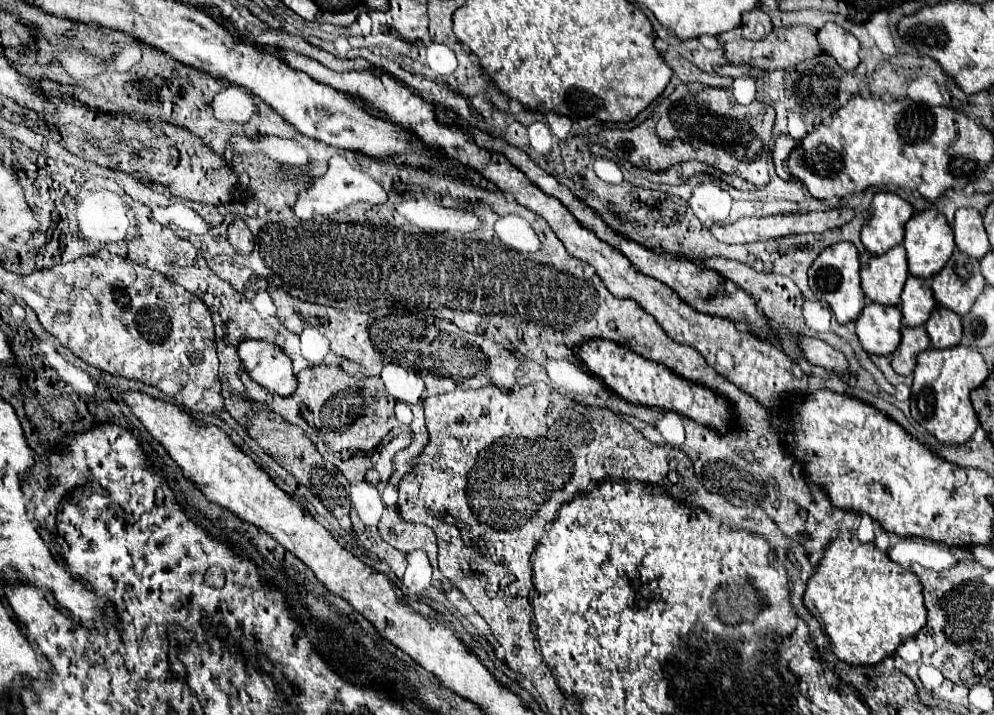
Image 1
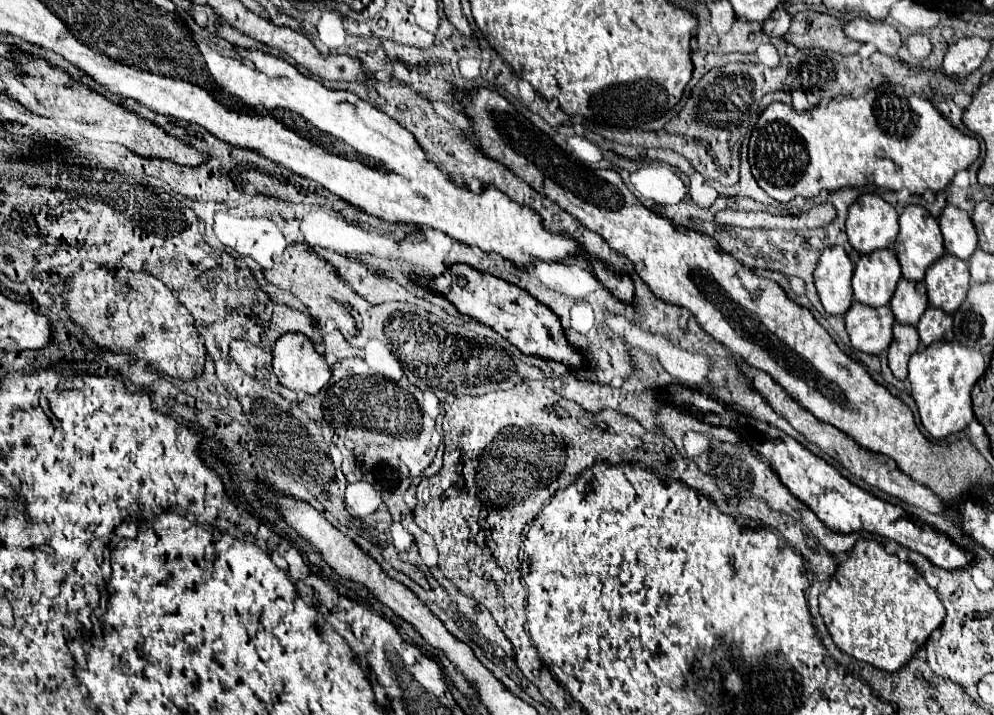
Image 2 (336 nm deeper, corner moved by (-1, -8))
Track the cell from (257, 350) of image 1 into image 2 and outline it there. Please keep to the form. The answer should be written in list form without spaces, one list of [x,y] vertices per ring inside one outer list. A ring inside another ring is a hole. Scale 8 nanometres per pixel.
[[[284,333],[272,349],[272,369],[278,381],[296,391],[316,395],[332,377],[330,367],[302,333]]]

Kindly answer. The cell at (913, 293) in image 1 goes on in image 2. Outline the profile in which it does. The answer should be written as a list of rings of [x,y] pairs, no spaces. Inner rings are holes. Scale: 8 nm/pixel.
[[[900,279],[890,301],[890,309],[896,321],[904,325],[916,325],[918,319],[924,315],[926,307],[928,307],[926,285],[922,281],[914,283],[908,279]]]

